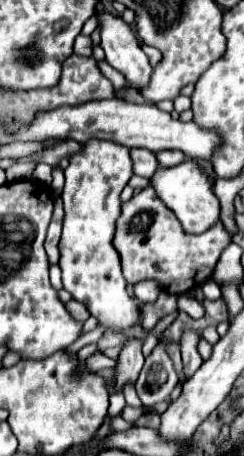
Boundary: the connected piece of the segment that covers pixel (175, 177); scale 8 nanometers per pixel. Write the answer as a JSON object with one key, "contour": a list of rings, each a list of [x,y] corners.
{"contour":[[[183,161],[175,167],[159,167],[149,179],[149,185],[179,219],[185,233],[203,233],[219,219],[219,199],[215,197],[207,177],[199,171],[195,161]]]}

